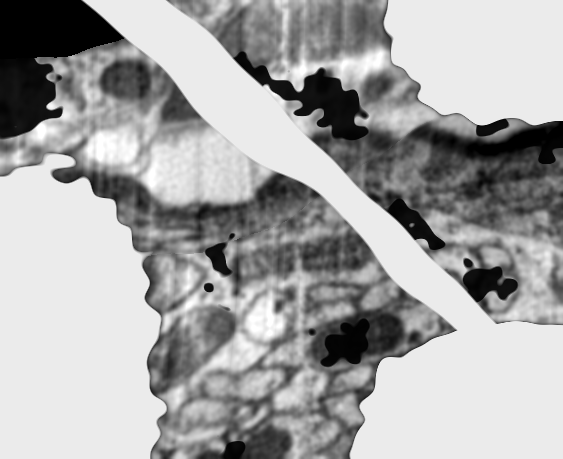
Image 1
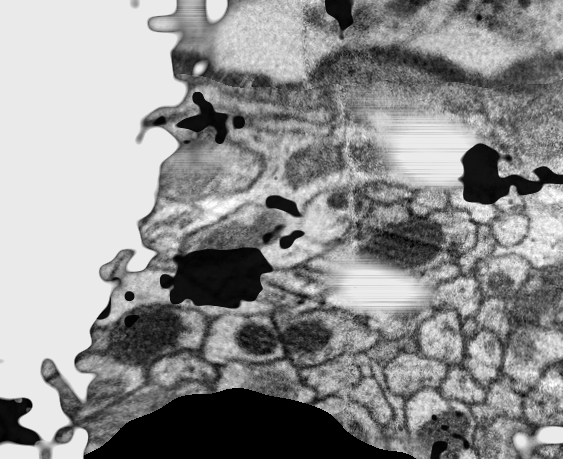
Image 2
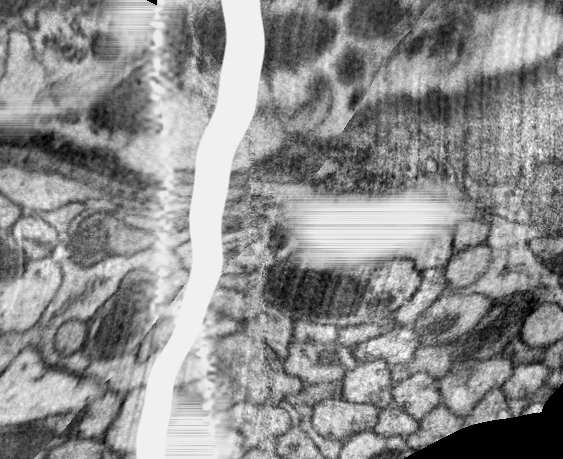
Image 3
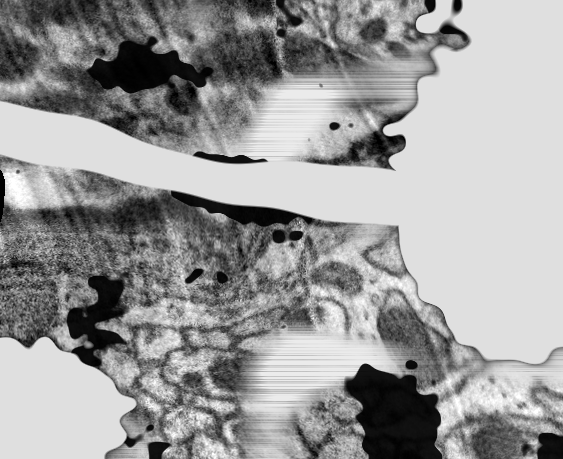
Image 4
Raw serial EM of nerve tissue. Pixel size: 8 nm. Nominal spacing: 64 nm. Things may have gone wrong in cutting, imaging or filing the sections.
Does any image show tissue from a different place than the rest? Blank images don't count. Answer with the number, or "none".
none

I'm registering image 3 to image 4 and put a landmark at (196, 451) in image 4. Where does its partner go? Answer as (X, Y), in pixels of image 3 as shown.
(384, 374)

